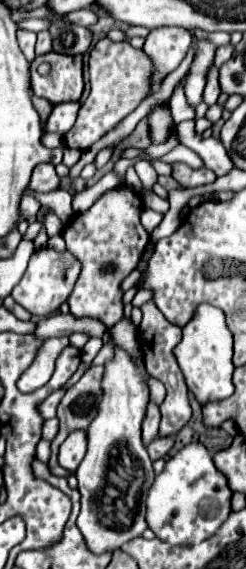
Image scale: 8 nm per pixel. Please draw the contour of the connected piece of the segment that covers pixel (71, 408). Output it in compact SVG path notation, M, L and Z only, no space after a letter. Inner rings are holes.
M90 366L84 372L84 376L66 390L66 394L58 406L60 432L52 440L52 456L50 456L50 464L48 464L50 472L56 476L70 476L70 472L58 464L58 448L72 430L90 426L90 422L96 416L96 410L100 406L100 398L104 394L104 390L100 388L102 376L104 376L102 366Z

